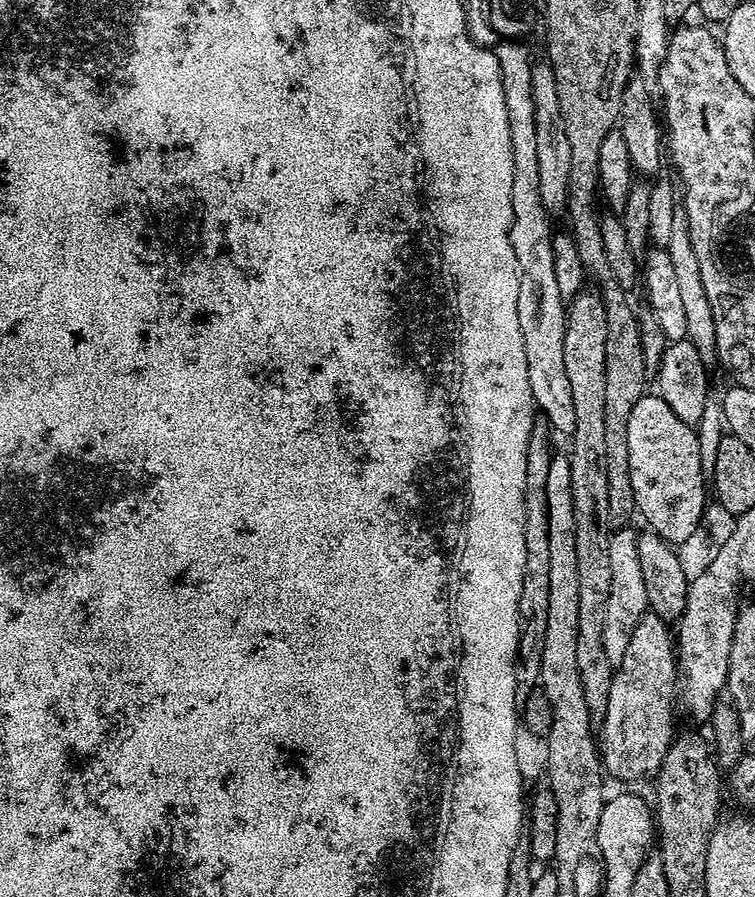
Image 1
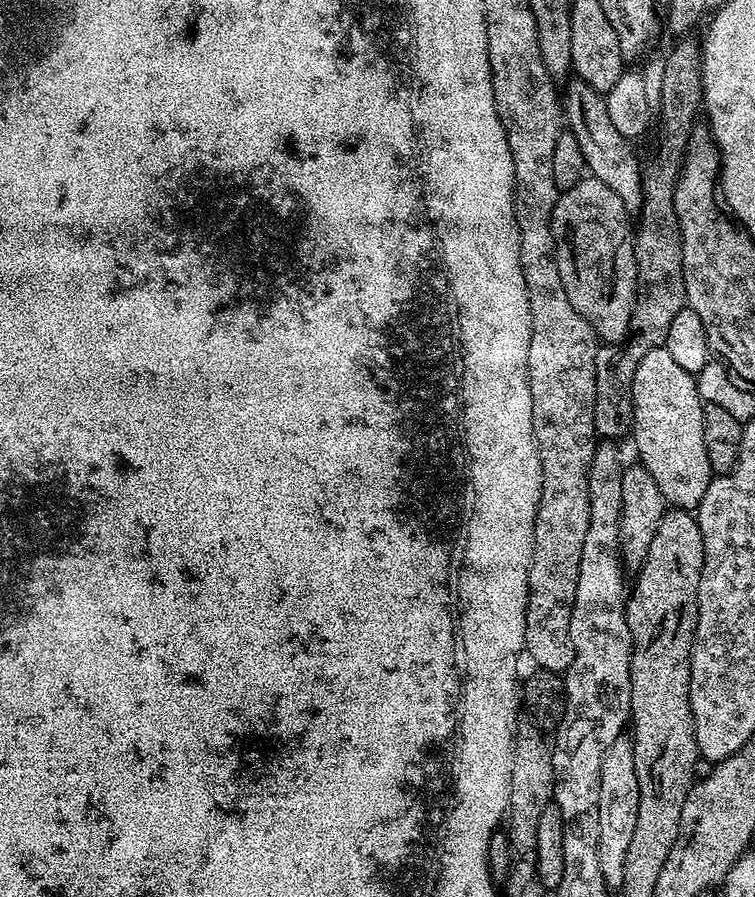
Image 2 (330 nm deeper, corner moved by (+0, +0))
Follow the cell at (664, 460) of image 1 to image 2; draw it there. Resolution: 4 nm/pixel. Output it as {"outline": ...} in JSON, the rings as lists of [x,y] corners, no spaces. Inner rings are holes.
{"outline":[[[662,346],[650,350],[634,374],[632,405],[630,440],[636,443],[639,463],[650,470],[665,505],[676,510],[699,509],[714,473],[710,458],[706,458],[706,442],[702,442],[705,403],[696,389],[695,375],[682,370]]]}

